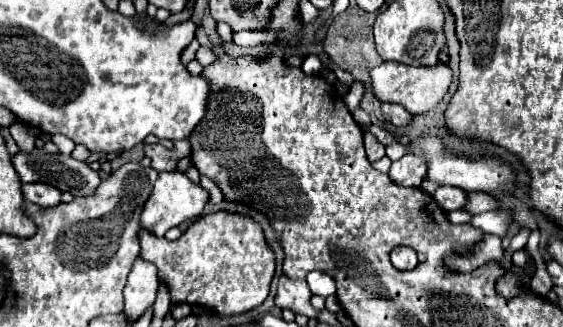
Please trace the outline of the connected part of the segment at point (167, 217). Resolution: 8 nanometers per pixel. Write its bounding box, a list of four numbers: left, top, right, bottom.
[141,170,209,240]

